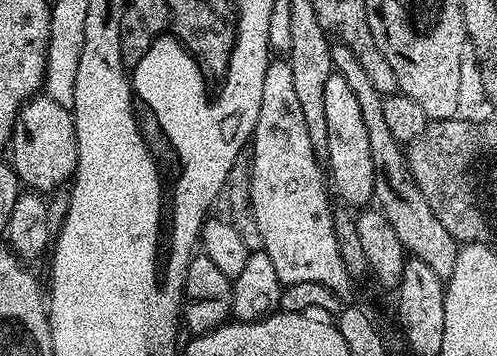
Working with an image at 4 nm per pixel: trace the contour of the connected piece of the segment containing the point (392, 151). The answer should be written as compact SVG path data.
M333 42L332 66L335 74L341 75L348 82L350 89L354 89L354 97L358 99L358 106L362 111L362 121L366 121L366 137L370 137L370 157L374 157L374 173L376 180L372 186L375 206L390 221L394 233L398 233L398 241L402 241L405 252L411 258L424 261L437 274L437 277L447 281L450 273L454 273L454 261L458 250L457 241L446 231L445 226L438 221L425 197L412 180L405 163L402 144L390 133L386 126L384 113L384 96L374 89L370 77L358 65L354 53L341 43Z

